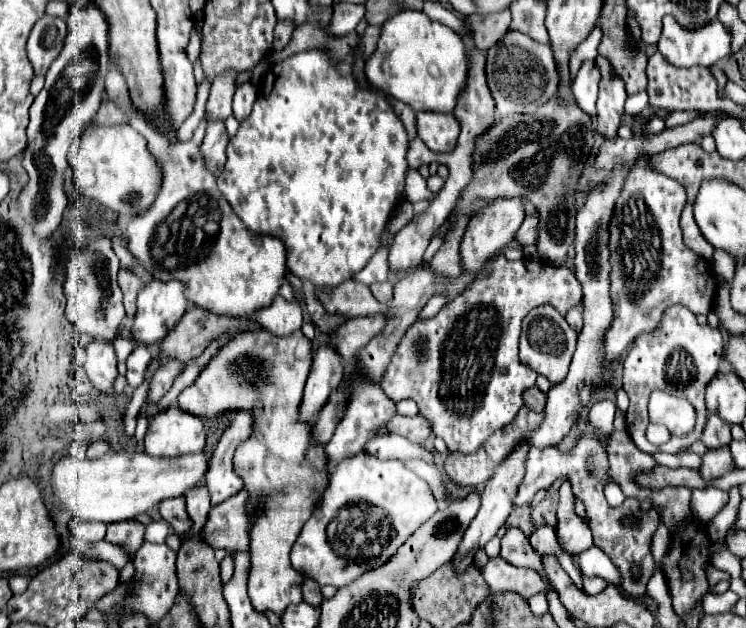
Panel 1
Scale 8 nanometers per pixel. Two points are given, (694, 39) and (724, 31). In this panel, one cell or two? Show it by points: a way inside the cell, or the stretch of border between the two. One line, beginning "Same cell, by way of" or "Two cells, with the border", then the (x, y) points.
Same cell, by way of (709, 37)

